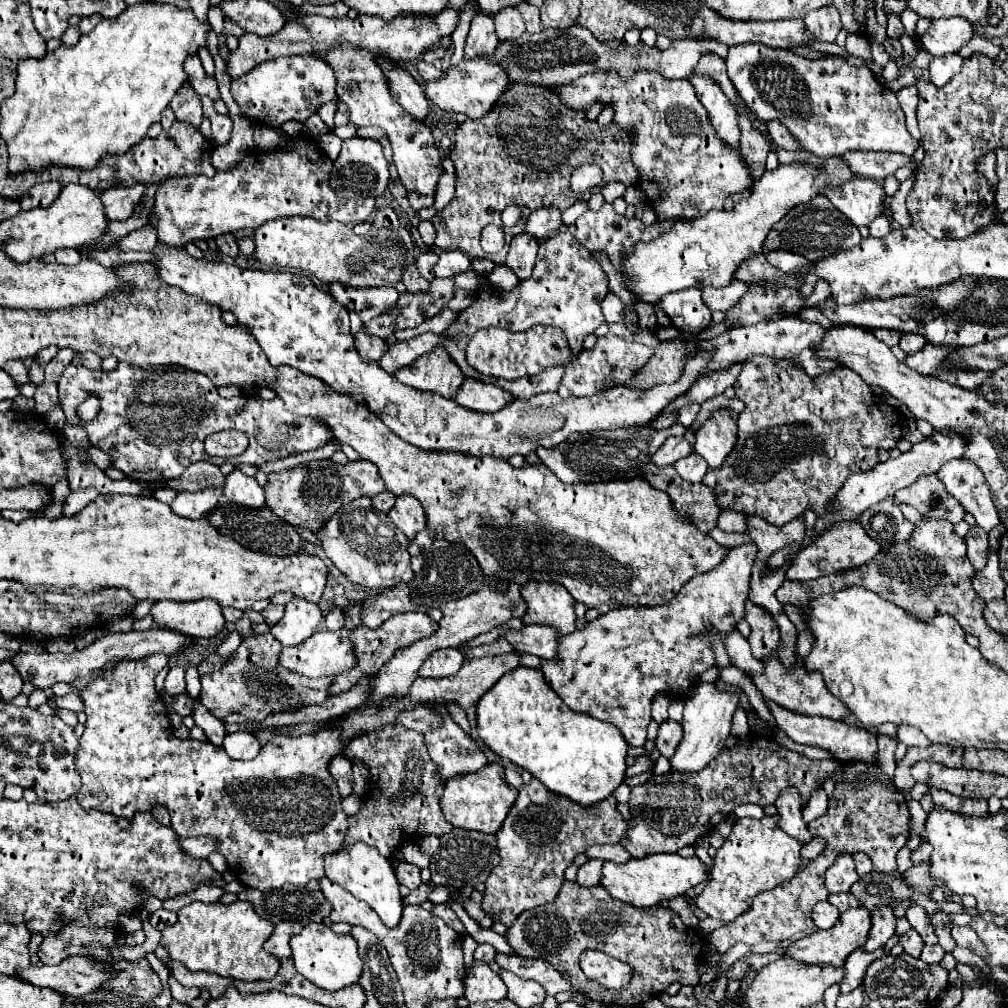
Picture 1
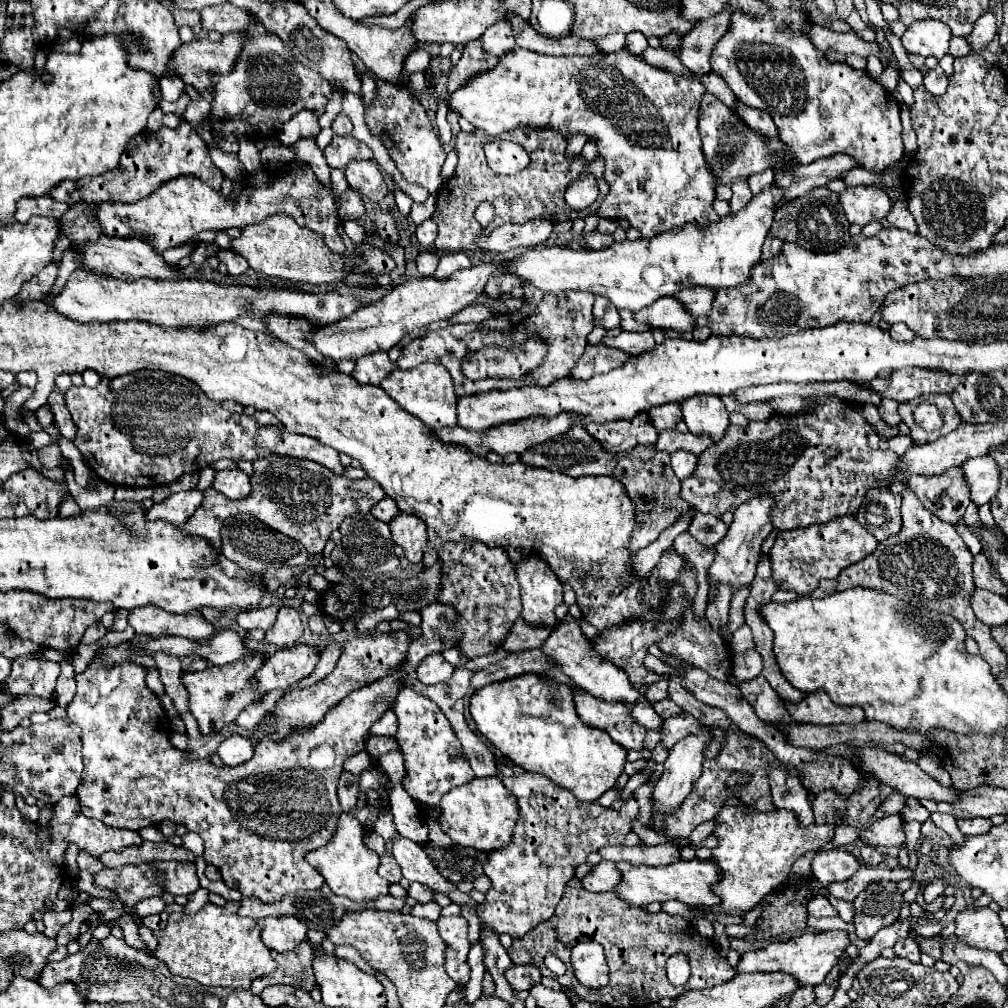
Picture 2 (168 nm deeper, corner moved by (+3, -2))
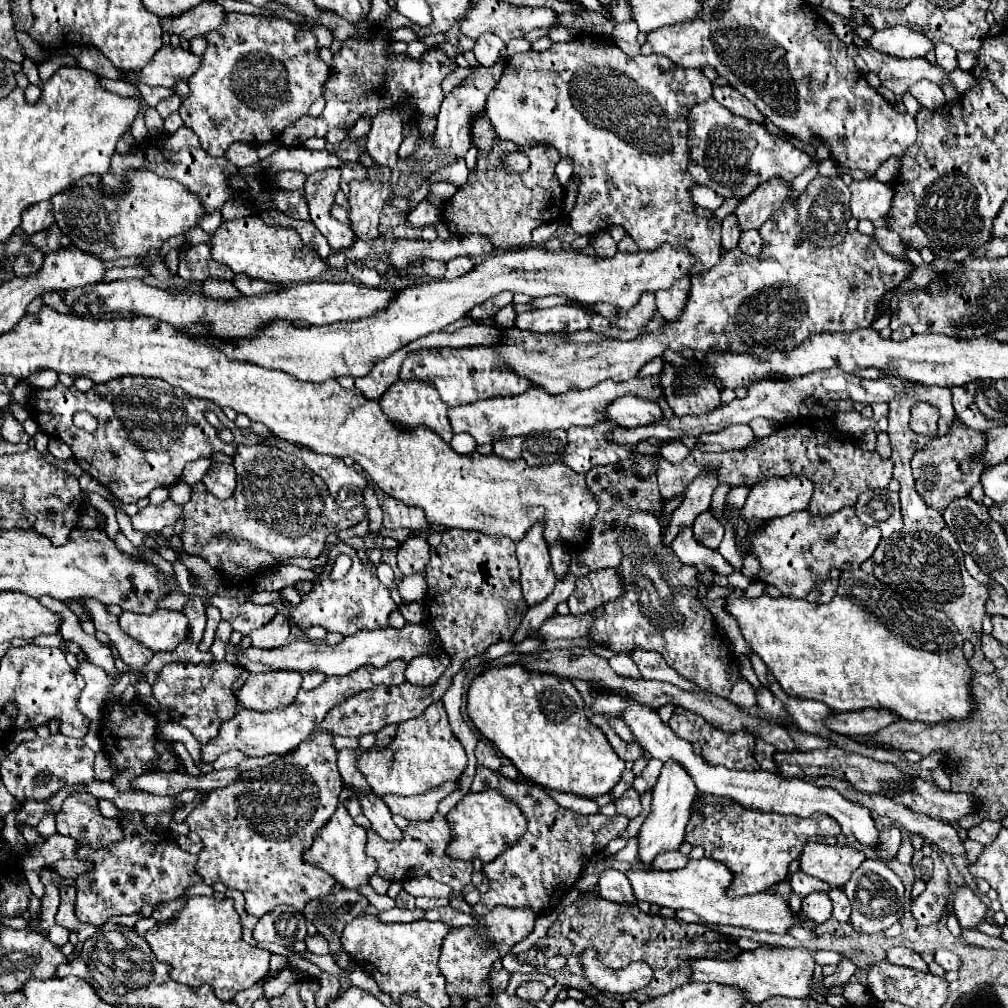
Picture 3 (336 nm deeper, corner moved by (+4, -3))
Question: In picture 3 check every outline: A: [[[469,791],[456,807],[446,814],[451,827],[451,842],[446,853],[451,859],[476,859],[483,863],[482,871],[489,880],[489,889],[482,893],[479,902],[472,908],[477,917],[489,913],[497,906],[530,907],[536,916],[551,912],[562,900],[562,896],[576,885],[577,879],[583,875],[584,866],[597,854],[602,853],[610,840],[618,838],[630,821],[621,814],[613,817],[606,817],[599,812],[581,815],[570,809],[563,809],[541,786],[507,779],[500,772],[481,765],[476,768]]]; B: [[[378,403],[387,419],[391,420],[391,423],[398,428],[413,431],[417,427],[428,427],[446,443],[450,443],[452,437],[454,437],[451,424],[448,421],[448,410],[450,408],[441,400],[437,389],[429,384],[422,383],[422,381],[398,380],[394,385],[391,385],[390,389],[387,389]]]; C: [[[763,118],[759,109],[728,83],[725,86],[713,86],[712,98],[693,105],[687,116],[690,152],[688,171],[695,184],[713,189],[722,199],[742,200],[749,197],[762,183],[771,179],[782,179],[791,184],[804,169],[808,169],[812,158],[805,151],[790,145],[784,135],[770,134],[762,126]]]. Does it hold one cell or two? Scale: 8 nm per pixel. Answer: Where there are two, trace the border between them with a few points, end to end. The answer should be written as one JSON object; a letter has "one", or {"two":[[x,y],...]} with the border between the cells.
{"A":{"two":[[469,792],[494,788],[510,800],[526,820],[526,831],[514,844],[483,864]]},"B":"one","C":{"two":[[711,98],[714,98],[734,114],[761,124]]}}

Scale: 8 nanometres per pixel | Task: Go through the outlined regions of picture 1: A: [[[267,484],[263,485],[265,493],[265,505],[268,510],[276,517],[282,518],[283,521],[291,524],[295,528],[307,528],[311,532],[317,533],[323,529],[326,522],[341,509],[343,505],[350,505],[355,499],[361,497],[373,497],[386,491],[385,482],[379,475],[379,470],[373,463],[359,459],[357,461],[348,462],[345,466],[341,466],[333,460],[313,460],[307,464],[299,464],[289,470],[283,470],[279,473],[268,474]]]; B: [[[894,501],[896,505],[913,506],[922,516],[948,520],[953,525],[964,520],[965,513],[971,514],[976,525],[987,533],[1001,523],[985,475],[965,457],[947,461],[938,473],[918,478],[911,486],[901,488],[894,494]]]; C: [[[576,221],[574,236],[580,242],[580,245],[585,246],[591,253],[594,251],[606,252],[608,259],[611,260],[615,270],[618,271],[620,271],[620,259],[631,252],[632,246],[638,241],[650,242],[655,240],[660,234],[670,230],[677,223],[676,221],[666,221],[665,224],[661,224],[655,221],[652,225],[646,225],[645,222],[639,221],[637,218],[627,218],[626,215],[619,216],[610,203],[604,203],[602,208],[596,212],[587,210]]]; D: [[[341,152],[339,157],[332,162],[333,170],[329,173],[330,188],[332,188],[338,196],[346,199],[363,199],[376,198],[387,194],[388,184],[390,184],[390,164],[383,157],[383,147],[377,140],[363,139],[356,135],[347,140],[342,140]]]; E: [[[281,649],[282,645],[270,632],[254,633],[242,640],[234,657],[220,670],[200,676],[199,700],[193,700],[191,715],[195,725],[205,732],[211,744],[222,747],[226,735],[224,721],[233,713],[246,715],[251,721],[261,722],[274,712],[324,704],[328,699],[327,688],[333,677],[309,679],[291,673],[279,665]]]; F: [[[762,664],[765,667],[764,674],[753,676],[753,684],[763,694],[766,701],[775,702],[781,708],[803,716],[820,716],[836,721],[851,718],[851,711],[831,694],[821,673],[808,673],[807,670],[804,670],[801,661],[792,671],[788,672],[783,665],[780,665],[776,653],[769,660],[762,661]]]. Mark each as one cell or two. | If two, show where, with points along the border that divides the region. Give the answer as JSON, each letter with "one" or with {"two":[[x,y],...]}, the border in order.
{"A":"one","B":{"two":[[938,473],[937,476],[945,489],[962,506],[965,512]]},"C":"one","D":"one","E":{"two":[[200,700],[211,713],[223,721]]},"F":"one"}

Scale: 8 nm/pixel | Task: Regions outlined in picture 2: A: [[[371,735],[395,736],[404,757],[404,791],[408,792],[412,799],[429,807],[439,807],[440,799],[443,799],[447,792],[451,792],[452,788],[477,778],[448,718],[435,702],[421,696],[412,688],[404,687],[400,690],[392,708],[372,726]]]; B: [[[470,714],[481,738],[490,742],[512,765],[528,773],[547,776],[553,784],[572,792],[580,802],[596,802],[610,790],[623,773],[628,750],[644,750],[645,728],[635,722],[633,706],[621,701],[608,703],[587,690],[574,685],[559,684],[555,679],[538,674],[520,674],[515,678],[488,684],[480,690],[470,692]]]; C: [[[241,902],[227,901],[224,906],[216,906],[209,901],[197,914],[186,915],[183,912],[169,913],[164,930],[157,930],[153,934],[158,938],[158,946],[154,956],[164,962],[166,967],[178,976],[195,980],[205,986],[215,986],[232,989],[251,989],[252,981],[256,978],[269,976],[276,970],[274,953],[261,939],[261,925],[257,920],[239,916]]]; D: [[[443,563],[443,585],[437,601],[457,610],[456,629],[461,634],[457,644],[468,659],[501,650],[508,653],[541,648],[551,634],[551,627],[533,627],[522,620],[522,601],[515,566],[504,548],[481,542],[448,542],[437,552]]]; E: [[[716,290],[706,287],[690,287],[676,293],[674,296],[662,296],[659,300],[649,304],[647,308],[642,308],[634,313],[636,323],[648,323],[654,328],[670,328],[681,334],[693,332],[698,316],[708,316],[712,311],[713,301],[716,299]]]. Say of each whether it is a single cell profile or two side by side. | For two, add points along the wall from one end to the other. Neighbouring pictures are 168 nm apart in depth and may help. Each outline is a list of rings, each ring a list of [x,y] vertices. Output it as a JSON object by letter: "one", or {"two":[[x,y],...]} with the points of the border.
{"A":{"two":[[391,708],[396,716],[395,735]]},"B":{"two":[[572,688],[571,694],[577,715],[588,725],[604,730],[627,750]]},"C":"one","D":{"two":[[520,617],[510,626],[497,647],[498,649]]},"E":{"two":[[675,295],[689,311],[697,316]]}}

